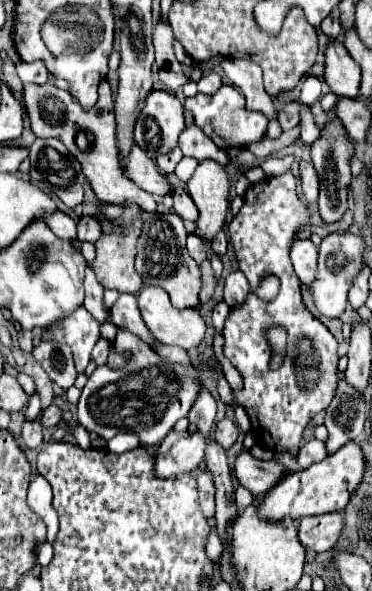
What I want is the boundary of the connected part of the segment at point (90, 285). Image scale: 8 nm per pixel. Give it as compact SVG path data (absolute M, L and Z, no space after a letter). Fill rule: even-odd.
M87 263L87 265L85 265L85 303L83 303L83 307L85 307L97 321L101 321L101 323L107 319L107 311L109 311L109 309L103 305L103 291L105 291L105 289L99 285L99 281L97 281L91 265Z

